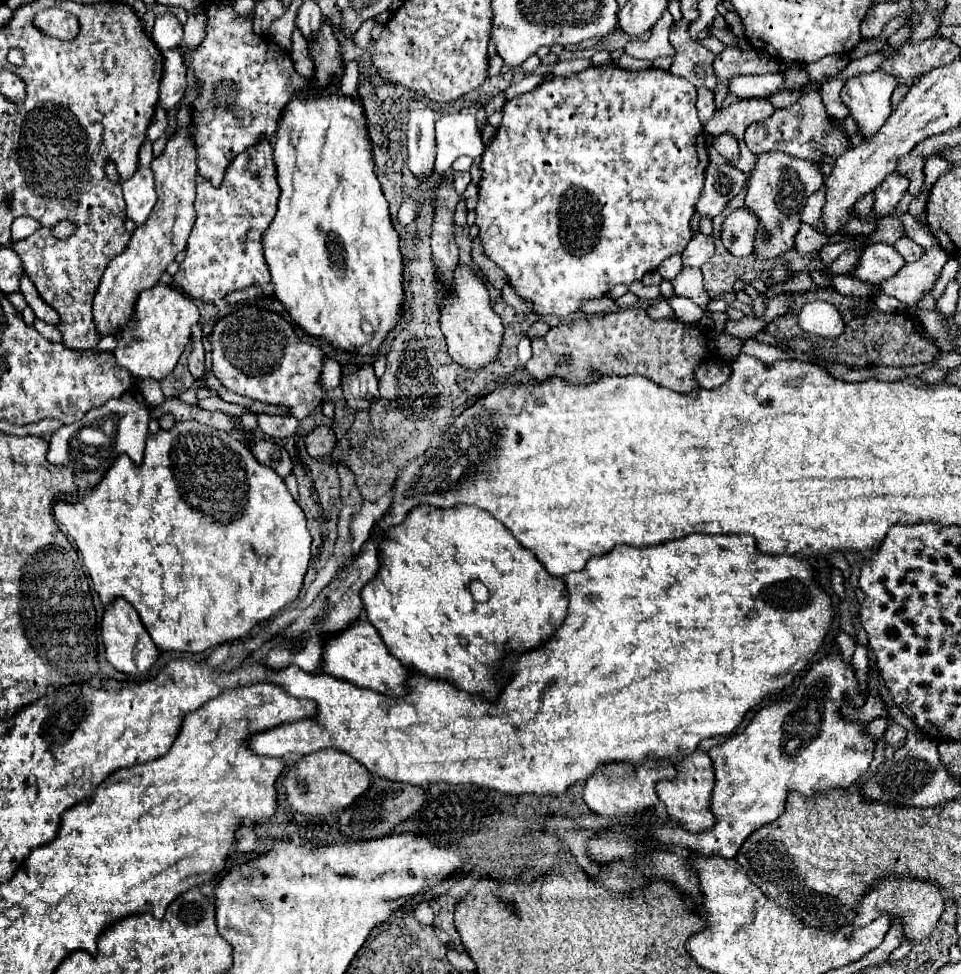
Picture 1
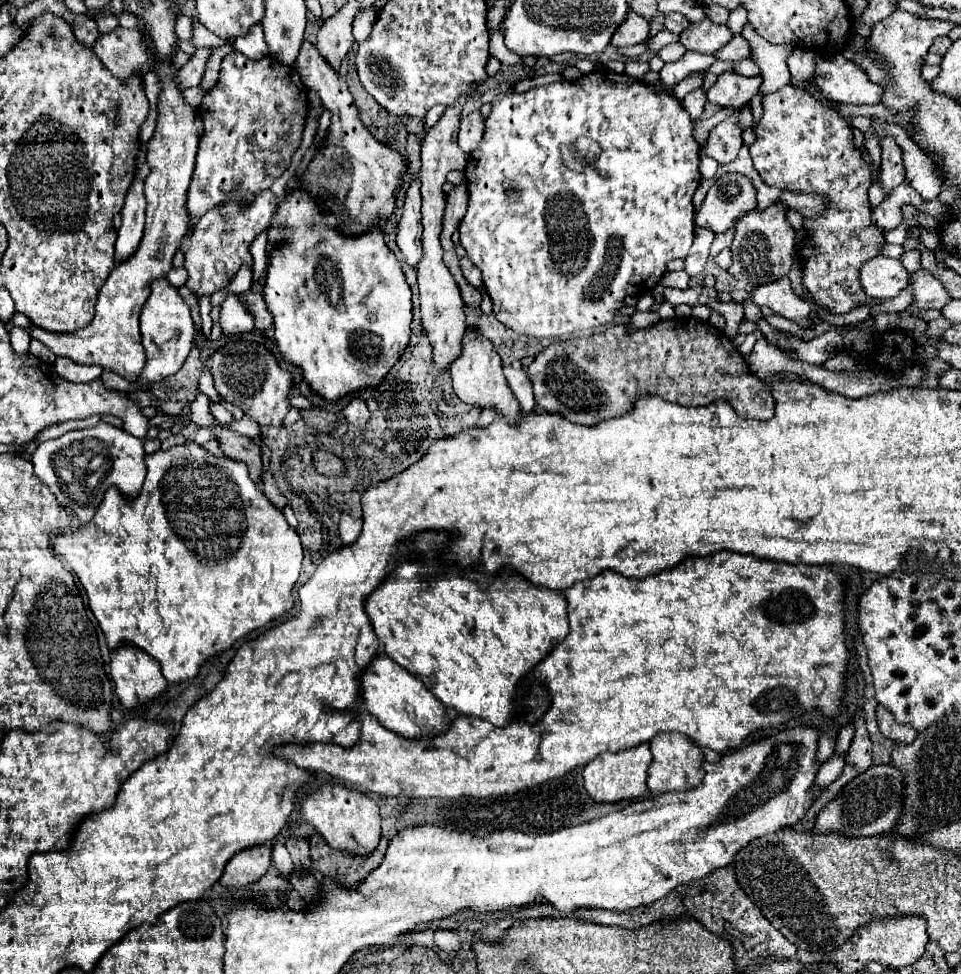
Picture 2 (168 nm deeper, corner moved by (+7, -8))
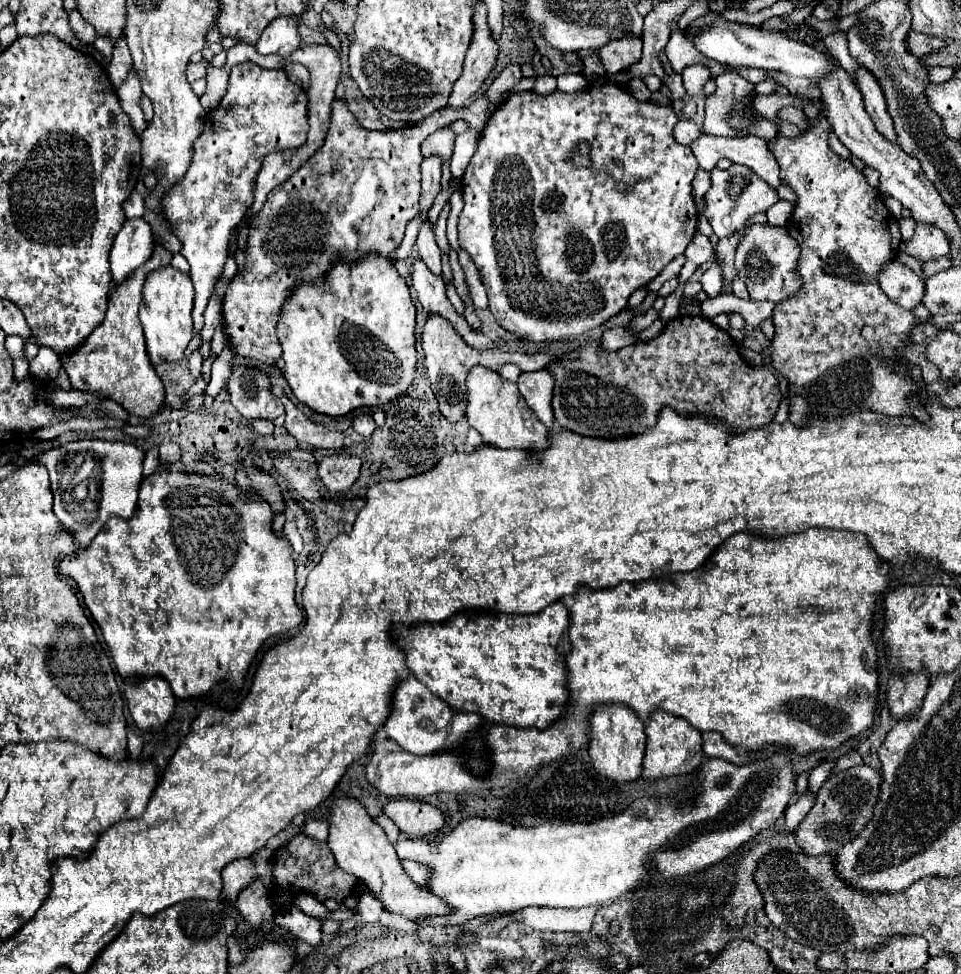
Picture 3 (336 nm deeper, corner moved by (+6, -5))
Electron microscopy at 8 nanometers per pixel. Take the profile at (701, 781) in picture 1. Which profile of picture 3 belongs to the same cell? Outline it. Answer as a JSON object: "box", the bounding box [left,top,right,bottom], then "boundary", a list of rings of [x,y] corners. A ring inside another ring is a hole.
{"box":[642,711,704,779],"boundary":[[[652,711],[646,725],[646,753],[642,761],[642,777],[656,779],[656,777],[670,777],[678,773],[692,773],[700,767],[704,751],[702,751],[702,733],[696,731],[686,719],[672,717],[666,711]]]}

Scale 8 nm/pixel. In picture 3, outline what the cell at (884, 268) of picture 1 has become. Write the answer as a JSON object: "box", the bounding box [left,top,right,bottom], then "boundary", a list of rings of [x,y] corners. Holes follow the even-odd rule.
{"box":[880,261,924,311],"boundary":[[[890,261],[880,275],[882,291],[900,307],[912,311],[916,305],[922,303],[924,297],[924,279],[918,277],[908,267],[900,265],[898,261]]]}

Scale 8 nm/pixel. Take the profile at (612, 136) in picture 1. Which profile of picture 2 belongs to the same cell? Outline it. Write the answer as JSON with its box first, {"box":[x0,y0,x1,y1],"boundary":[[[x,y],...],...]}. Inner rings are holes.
{"box":[459,70,701,338],"boundary":[[[597,70],[579,76],[573,82],[553,82],[547,86],[533,88],[525,94],[507,94],[505,98],[493,104],[491,116],[485,120],[485,136],[477,150],[469,154],[469,162],[465,168],[467,176],[467,190],[469,190],[469,208],[463,216],[459,226],[461,244],[467,250],[467,258],[481,270],[483,284],[487,294],[493,300],[493,314],[499,322],[507,328],[515,330],[517,334],[539,336],[539,338],[571,338],[571,336],[587,336],[597,326],[607,324],[613,320],[615,310],[623,306],[625,296],[641,296],[651,292],[657,282],[661,282],[665,274],[665,264],[673,258],[685,258],[693,236],[695,236],[695,222],[693,222],[693,192],[701,182],[699,174],[699,142],[693,136],[693,120],[689,112],[683,110],[683,104],[673,94],[659,90],[657,86],[645,84],[637,78],[627,74],[615,74],[609,70]],[[579,136],[589,136],[601,146],[601,154],[595,162],[587,164],[581,172],[573,172],[563,164],[561,158],[561,144],[573,142]]]}

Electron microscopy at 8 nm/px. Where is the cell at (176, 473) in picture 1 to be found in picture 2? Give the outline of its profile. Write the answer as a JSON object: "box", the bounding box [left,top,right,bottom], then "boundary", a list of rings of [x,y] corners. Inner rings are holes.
{"box":[53,442,303,682],"boundary":[[[185,442],[169,450],[157,450],[153,454],[147,454],[145,466],[147,466],[147,478],[135,500],[125,498],[115,486],[109,486],[101,506],[95,510],[93,520],[87,526],[79,526],[75,532],[57,534],[53,538],[53,552],[69,566],[69,570],[77,574],[79,582],[83,584],[89,596],[89,608],[95,614],[107,638],[109,648],[117,648],[123,642],[135,644],[161,664],[161,670],[167,682],[179,682],[179,680],[193,678],[199,672],[199,666],[203,664],[203,660],[221,654],[223,650],[231,648],[241,636],[249,634],[251,630],[257,630],[259,626],[265,626],[267,622],[283,616],[287,610],[293,608],[291,590],[299,578],[299,570],[303,562],[303,546],[301,546],[299,534],[289,526],[283,512],[275,508],[273,502],[263,494],[263,490],[255,486],[255,482],[249,478],[249,472],[245,470],[243,462],[233,462],[229,460],[229,456],[215,456],[195,442]]]}

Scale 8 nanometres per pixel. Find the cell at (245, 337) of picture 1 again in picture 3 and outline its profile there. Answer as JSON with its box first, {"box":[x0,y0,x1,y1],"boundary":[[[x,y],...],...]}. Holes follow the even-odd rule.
{"box":[228,367,284,421],"boundary":[[[234,367],[228,379],[228,393],[232,405],[246,419],[270,419],[274,421],[284,413],[284,407],[270,393],[268,377],[258,369],[238,369]]]}

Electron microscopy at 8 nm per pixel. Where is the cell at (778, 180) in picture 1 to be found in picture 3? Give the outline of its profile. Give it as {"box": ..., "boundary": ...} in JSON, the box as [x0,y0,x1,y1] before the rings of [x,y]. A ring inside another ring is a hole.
{"box":[736,225,802,303],"boundary":[[[752,225],[736,251],[736,271],[738,277],[746,283],[748,293],[754,301],[772,301],[782,303],[790,295],[794,295],[798,289],[802,289],[802,281],[796,273],[796,261],[798,261],[798,247],[796,241],[784,231],[784,227],[772,227],[772,225]]]}

